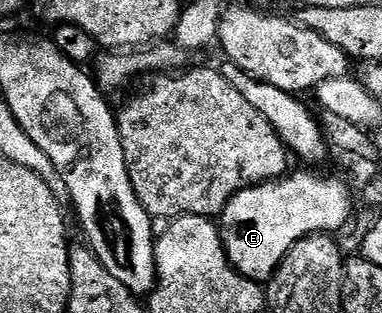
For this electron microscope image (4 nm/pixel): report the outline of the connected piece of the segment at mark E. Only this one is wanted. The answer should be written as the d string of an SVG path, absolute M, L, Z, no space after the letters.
M316 171L297 172L286 175L268 184L257 184L254 188L245 188L238 196L230 200L219 217L219 227L225 237L225 249L229 260L238 272L249 280L258 282L272 281L281 263L293 246L305 236L318 234L337 234L337 231L353 216L353 196L341 180L333 176L316 176Z

